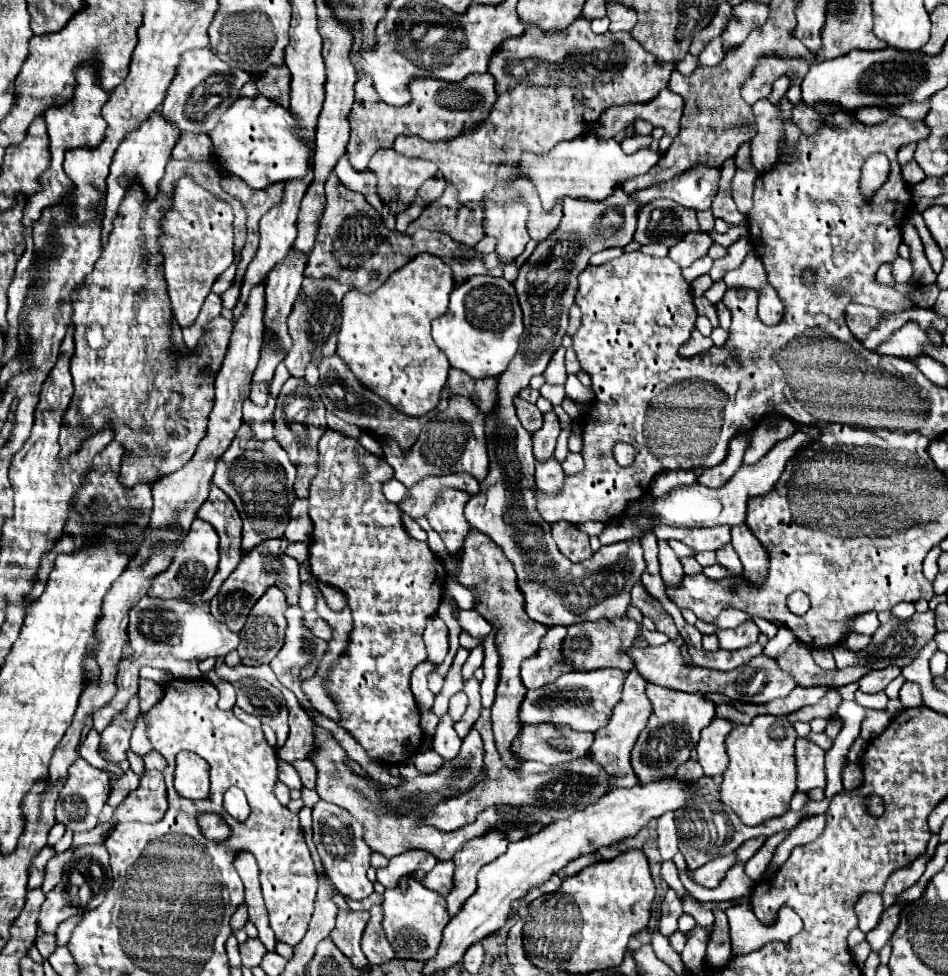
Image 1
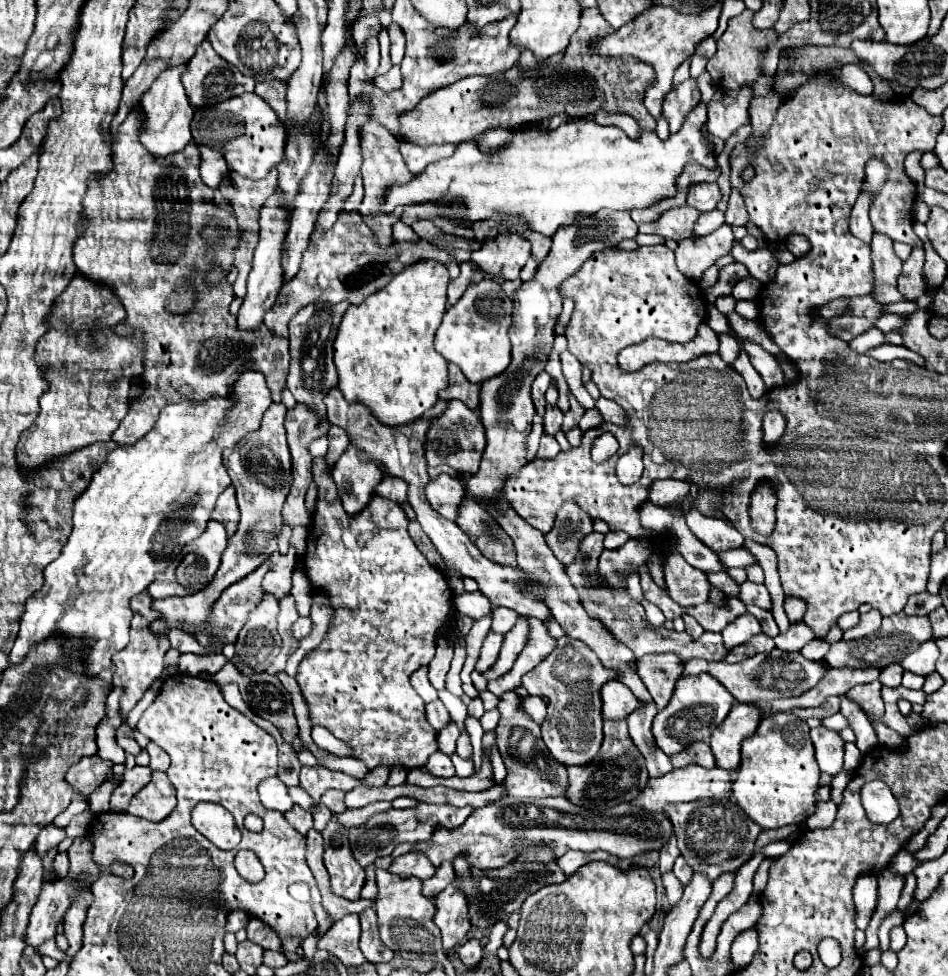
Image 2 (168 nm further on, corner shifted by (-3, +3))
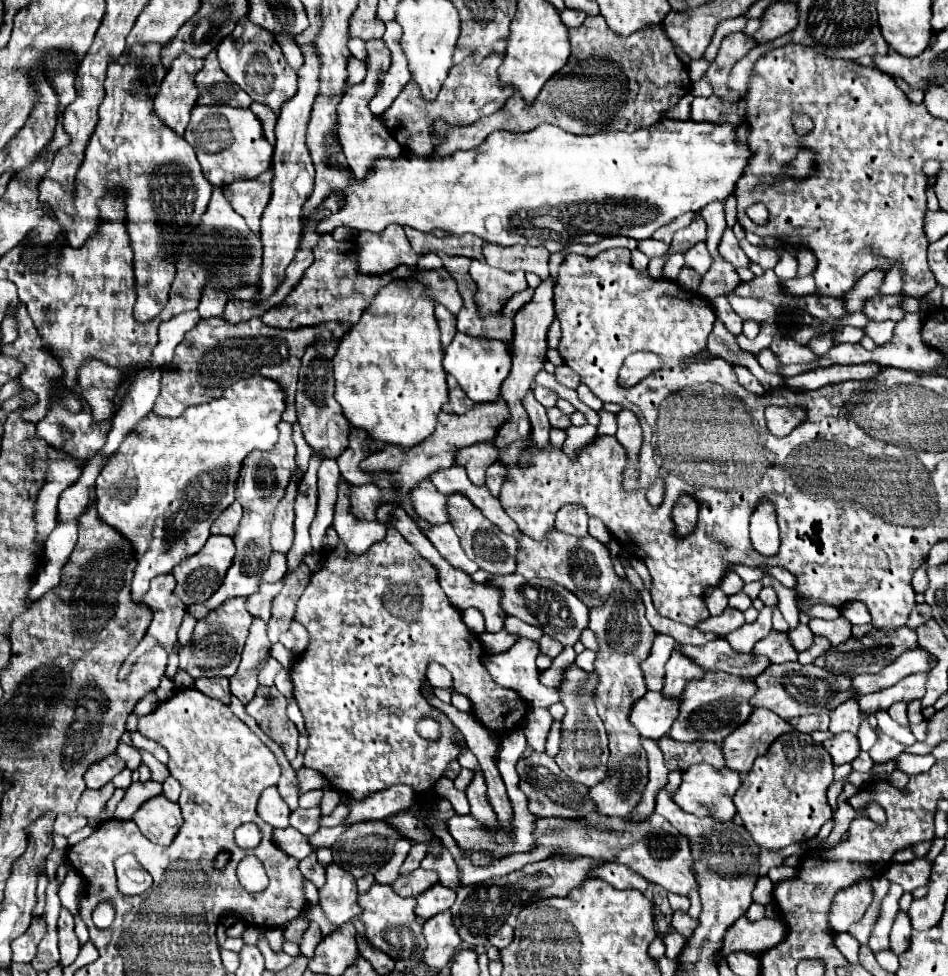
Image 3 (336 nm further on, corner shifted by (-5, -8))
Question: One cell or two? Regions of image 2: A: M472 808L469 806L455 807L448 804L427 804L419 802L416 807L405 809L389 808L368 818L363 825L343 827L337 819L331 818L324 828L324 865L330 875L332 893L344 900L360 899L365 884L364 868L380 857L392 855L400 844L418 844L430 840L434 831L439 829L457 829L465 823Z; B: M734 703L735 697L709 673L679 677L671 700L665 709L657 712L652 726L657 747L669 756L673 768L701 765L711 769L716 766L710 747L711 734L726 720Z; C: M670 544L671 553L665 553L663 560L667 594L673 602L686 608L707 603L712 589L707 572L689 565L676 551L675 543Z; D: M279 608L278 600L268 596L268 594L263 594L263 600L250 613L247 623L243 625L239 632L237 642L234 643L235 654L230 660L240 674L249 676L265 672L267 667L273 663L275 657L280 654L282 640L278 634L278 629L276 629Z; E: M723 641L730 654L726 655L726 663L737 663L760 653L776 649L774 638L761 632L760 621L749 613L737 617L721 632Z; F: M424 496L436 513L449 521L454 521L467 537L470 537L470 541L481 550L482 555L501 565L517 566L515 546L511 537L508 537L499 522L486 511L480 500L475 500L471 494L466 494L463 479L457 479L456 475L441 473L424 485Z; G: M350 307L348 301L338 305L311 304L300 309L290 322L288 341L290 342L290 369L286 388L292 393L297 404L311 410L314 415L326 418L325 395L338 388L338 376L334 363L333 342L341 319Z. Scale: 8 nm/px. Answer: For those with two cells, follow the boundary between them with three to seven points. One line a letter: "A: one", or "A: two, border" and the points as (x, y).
A: two, border (349, 828), (346, 832), (346, 839), (351, 855), (364, 867)
B: two, border (709, 742), (696, 740), (689, 743), (679, 752), (669, 756)
C: one
D: one
E: two, border (760, 632), (757, 632), (746, 642), (730, 650)
F: two, border (466, 494), (459, 502), (455, 521)
G: one

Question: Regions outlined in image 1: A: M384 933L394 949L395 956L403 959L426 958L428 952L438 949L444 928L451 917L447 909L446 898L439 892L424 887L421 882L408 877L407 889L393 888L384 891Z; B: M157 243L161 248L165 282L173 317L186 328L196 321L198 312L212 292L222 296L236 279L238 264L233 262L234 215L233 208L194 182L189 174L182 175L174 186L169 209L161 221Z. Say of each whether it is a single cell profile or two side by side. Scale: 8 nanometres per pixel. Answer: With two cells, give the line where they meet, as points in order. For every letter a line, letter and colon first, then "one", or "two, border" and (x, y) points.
A: one
B: two, border (233, 263), (213, 281), (211, 290)

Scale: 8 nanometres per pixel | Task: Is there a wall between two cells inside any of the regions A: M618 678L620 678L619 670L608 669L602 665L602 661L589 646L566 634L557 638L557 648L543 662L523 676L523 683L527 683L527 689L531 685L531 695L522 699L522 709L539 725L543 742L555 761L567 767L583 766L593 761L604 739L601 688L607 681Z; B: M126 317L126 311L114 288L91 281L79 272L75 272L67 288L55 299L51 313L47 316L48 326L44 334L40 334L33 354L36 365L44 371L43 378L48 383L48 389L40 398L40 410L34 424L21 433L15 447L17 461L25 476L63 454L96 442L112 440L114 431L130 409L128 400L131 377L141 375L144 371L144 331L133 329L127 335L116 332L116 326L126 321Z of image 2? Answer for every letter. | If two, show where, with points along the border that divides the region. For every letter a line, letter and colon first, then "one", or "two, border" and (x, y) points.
A: two, border (531, 695), (540, 695), (547, 703), (547, 715), (540, 726)
B: one

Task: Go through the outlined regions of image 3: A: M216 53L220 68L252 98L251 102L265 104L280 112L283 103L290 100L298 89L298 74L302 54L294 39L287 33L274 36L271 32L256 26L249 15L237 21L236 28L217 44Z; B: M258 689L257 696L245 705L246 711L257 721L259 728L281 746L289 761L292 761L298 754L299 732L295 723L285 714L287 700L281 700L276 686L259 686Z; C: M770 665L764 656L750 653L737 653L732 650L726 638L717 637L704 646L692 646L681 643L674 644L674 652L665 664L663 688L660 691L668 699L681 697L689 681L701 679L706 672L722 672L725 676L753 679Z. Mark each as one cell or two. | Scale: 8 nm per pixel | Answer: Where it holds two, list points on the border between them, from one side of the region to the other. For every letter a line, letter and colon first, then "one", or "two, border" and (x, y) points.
A: two, border (275, 36), (275, 40), (284, 58), (296, 71)
B: one
C: two, border (674, 651), (679, 651), (687, 656), (705, 673)

